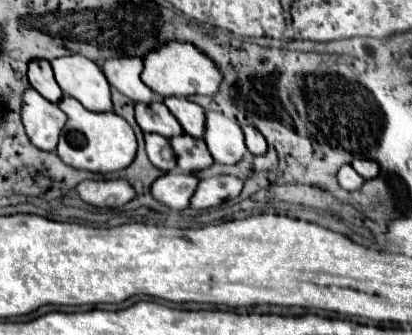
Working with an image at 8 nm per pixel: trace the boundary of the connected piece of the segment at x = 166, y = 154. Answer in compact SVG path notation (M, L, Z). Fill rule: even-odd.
M145 134L145 148L147 148L149 160L157 168L161 168L165 172L173 172L177 168L173 150L169 146L169 140L163 138L161 134Z

